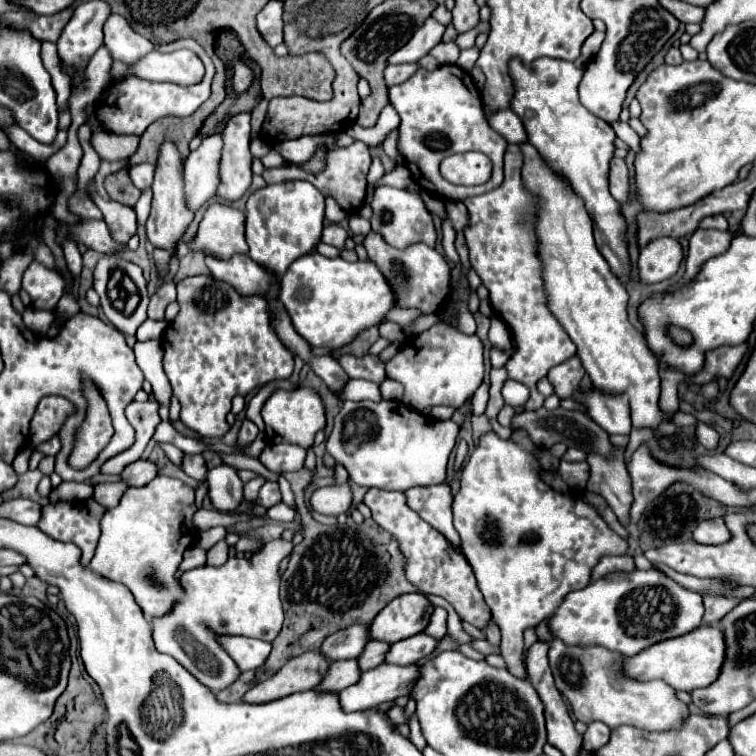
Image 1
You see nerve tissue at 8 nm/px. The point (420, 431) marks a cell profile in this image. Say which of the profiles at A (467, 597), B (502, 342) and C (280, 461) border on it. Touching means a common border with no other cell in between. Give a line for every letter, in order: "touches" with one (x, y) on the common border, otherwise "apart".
A: touches (385, 489)
B: apart
C: apart

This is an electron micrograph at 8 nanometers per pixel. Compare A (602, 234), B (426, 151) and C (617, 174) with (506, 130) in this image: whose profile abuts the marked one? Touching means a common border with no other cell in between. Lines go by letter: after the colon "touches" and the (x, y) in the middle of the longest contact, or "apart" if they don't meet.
A: touches (520, 121)
B: touches (494, 128)
C: apart

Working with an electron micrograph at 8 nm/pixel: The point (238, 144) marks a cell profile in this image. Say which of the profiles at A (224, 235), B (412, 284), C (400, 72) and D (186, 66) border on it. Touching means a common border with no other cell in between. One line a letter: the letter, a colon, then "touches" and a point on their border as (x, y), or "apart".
A: touches (224, 201)
B: apart
C: apart
D: apart

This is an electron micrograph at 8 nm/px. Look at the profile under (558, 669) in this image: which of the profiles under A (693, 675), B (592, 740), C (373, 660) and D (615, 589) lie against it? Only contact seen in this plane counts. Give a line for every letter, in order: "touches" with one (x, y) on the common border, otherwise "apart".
A: touches (644, 681)
B: touches (599, 721)
C: apart
D: touches (588, 646)

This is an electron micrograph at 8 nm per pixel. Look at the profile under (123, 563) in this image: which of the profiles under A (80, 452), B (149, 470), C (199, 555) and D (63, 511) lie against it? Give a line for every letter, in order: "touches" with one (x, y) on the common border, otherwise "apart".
A: apart
B: touches (143, 485)
C: touches (182, 555)
D: touches (98, 538)

